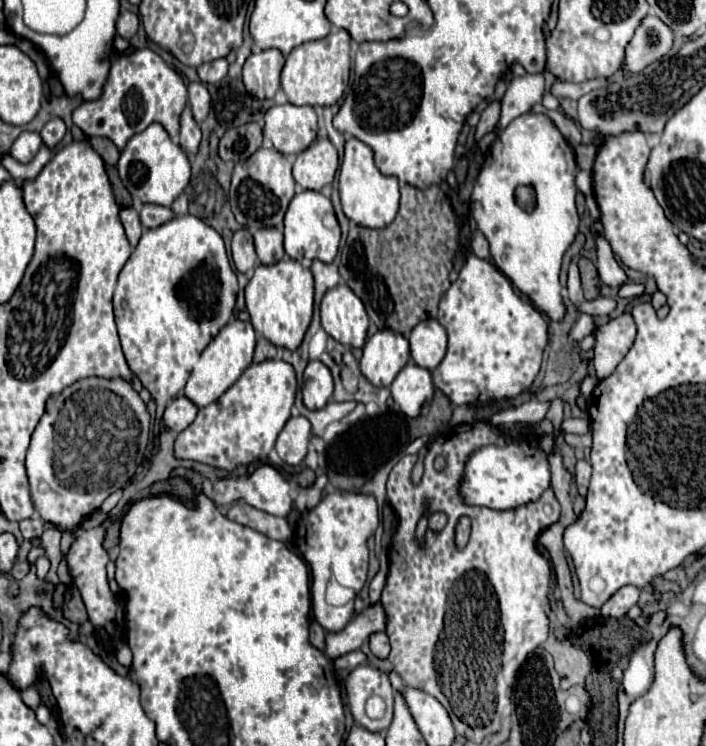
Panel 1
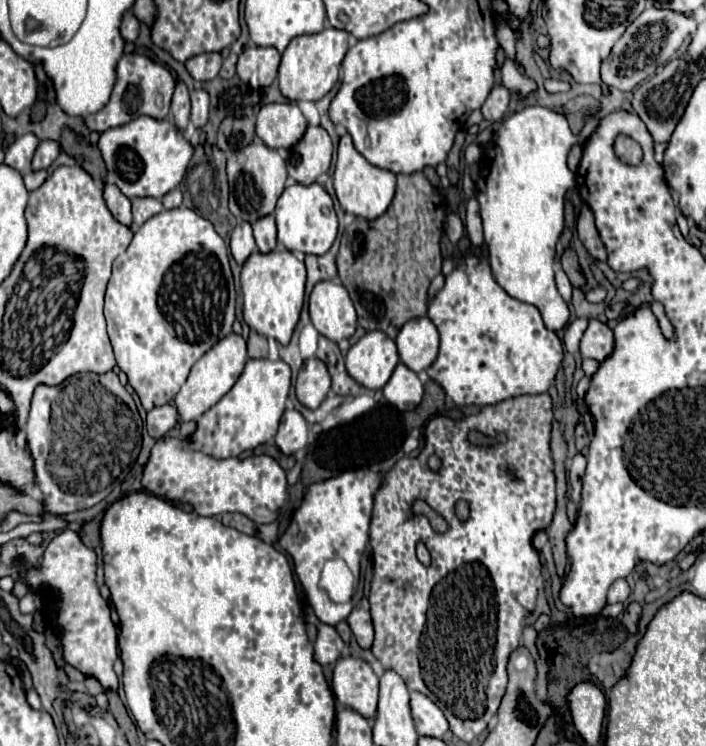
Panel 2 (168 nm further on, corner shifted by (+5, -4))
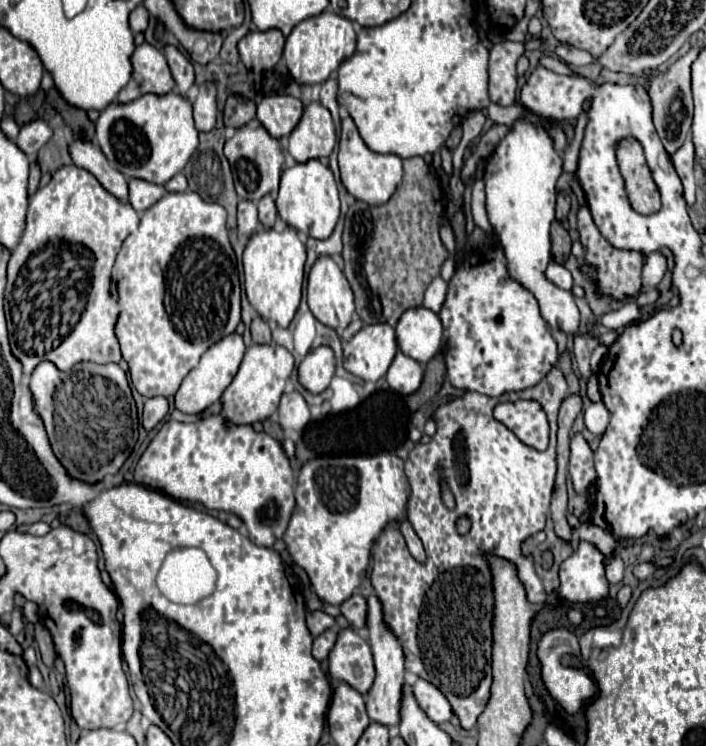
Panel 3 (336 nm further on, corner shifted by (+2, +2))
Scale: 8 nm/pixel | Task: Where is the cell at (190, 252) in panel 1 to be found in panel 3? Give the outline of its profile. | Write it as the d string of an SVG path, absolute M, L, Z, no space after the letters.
M195 191L165 193L141 215L139 229L125 239L115 261L115 283L121 303L115 333L123 359L129 365L133 387L143 397L175 395L183 377L199 363L201 355L225 335L231 335L241 321L241 289L227 233L227 211L219 203L203 201Z

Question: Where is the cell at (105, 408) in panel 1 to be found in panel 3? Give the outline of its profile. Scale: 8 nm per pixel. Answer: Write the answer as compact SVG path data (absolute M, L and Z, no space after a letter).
M41 361L29 377L29 387L35 399L35 409L45 423L51 447L71 477L85 483L97 483L103 481L105 475L115 475L121 469L137 441L139 419L127 375L117 363L79 363L73 367L73 371L63 373L51 365L51 361Z

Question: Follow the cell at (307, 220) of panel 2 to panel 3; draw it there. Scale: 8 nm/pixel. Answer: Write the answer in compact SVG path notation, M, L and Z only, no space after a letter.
M311 159L305 163L295 163L293 167L285 167L281 173L279 195L275 201L277 201L277 213L287 225L315 239L327 239L339 219L337 183L335 183L333 171L327 165L323 165L319 159Z

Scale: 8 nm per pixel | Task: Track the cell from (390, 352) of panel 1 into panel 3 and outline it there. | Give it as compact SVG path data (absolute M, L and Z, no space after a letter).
M387 323L365 325L343 347L343 353L343 365L349 373L363 381L377 381L387 373L397 353L395 329Z

